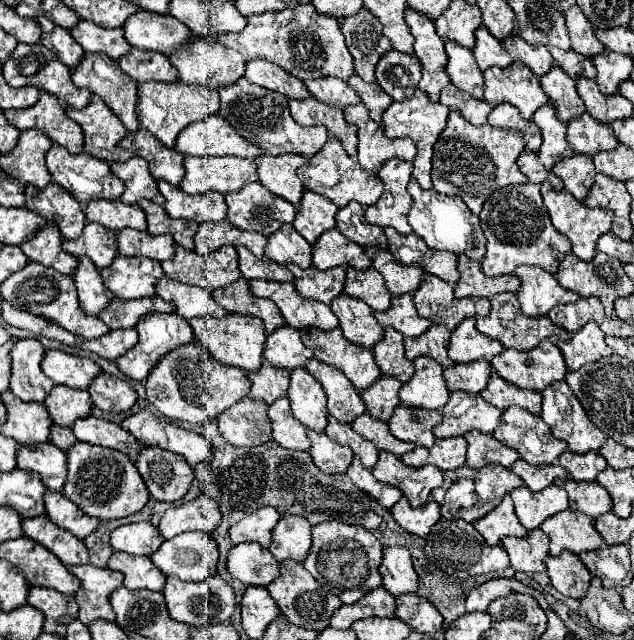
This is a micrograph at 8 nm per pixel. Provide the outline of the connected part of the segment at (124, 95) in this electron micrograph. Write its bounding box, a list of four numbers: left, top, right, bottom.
[72,53,138,131]

